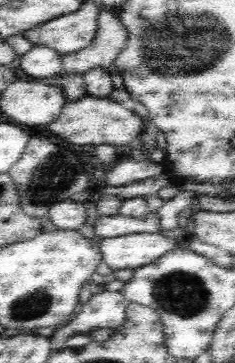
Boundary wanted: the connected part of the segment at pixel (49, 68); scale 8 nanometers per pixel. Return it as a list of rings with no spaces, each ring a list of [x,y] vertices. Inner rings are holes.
[[[35,46],[21,56],[21,66],[18,71],[26,79],[59,79],[63,74],[63,58],[56,50]]]

